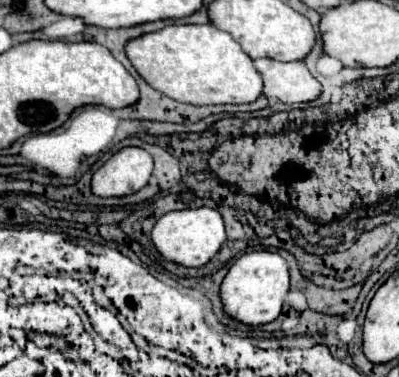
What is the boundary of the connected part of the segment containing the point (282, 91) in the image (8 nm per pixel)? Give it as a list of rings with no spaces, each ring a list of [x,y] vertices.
[[[254,60],[264,78],[264,96],[284,104],[306,104],[322,94],[322,84],[310,74],[304,62]]]

